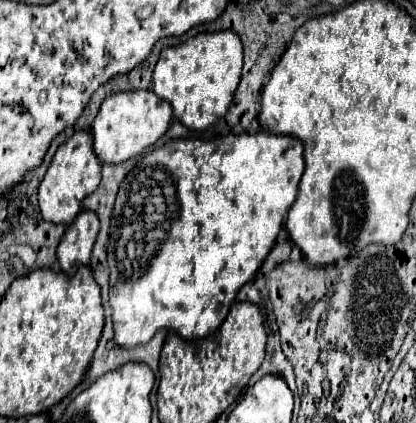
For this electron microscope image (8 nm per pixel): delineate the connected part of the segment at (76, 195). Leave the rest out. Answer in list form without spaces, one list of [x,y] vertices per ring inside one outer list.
[[[76,132],[56,150],[40,182],[38,202],[40,202],[42,218],[54,224],[72,224],[76,214],[82,210],[82,200],[92,192],[96,192],[98,184],[100,184],[100,160],[92,150],[92,134]]]

